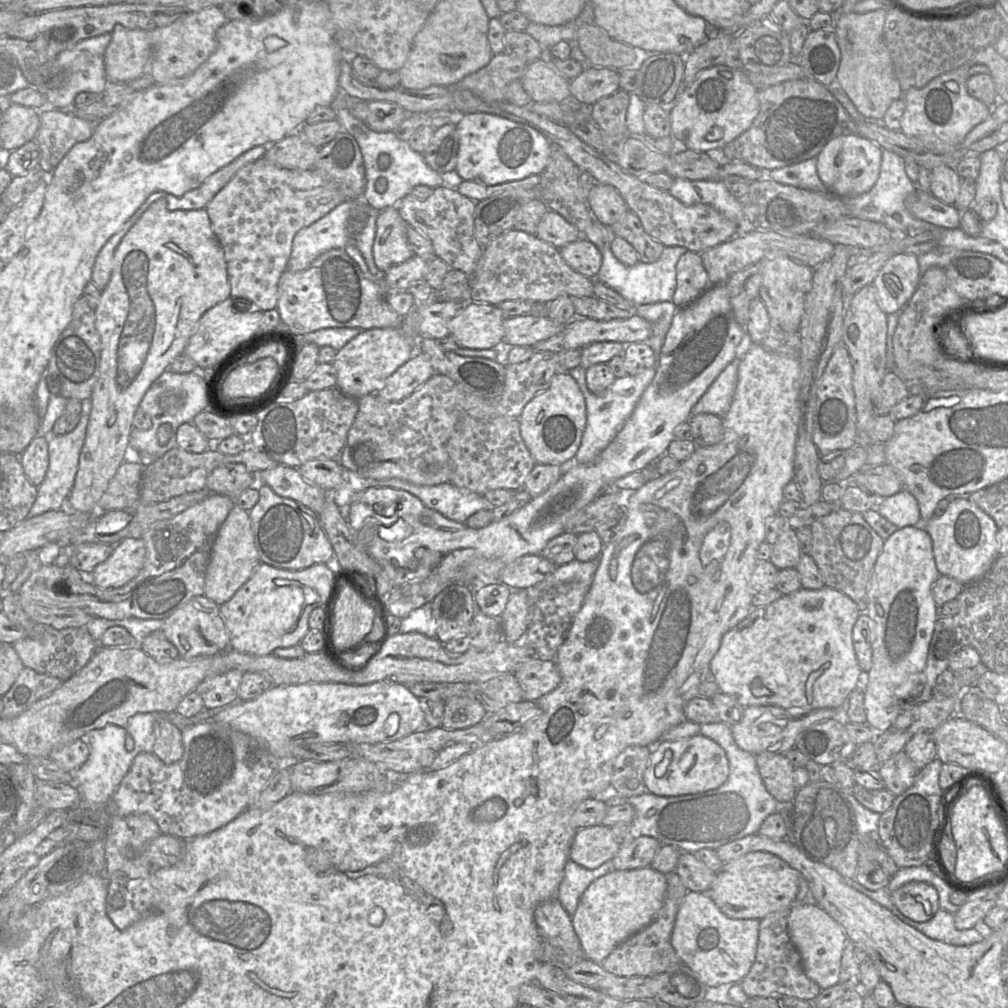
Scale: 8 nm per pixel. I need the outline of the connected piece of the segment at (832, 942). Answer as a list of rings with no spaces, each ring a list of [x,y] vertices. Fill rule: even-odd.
[[[794,903],[788,918],[790,938],[799,951],[806,975],[822,990],[839,984],[841,959],[848,937],[843,928],[816,904]]]

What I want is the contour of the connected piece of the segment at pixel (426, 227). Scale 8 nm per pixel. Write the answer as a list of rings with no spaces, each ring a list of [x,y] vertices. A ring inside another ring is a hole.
[[[453,181],[452,185],[433,188],[432,194],[424,200],[406,195],[396,208],[410,227],[431,240],[435,256],[443,260],[449,268],[460,270],[470,277],[483,254],[483,248],[474,236],[475,206],[476,202],[457,191]]]

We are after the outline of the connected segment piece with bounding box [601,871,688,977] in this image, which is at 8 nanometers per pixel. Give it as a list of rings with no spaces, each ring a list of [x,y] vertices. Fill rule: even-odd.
[[[674,871],[665,874],[667,879],[667,891],[663,905],[656,918],[644,929],[634,934],[619,944],[601,963],[601,966],[608,972],[617,976],[655,976],[679,966],[681,959],[674,949],[671,938],[674,929],[677,912],[680,904],[688,892],[682,883],[679,875]]]

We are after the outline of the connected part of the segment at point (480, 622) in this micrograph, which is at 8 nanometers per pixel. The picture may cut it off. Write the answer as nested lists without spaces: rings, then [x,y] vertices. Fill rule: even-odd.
[[[476,610],[469,633],[444,643],[444,648],[449,654],[463,654],[472,648],[489,649],[503,639],[500,619]]]

